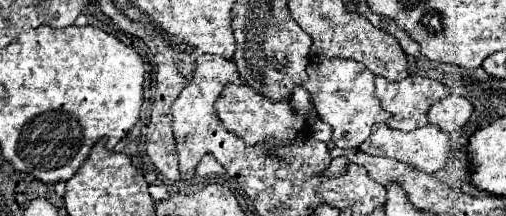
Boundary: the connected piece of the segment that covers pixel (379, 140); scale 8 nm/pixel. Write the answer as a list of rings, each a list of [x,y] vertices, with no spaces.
[[[373,124],[371,136],[359,148],[367,154],[389,156],[389,158],[405,162],[413,168],[419,168],[423,172],[433,174],[433,172],[441,170],[451,156],[451,134],[447,134],[447,132],[425,132],[425,126],[411,130],[411,132],[399,132],[399,130],[389,128],[387,124]]]

